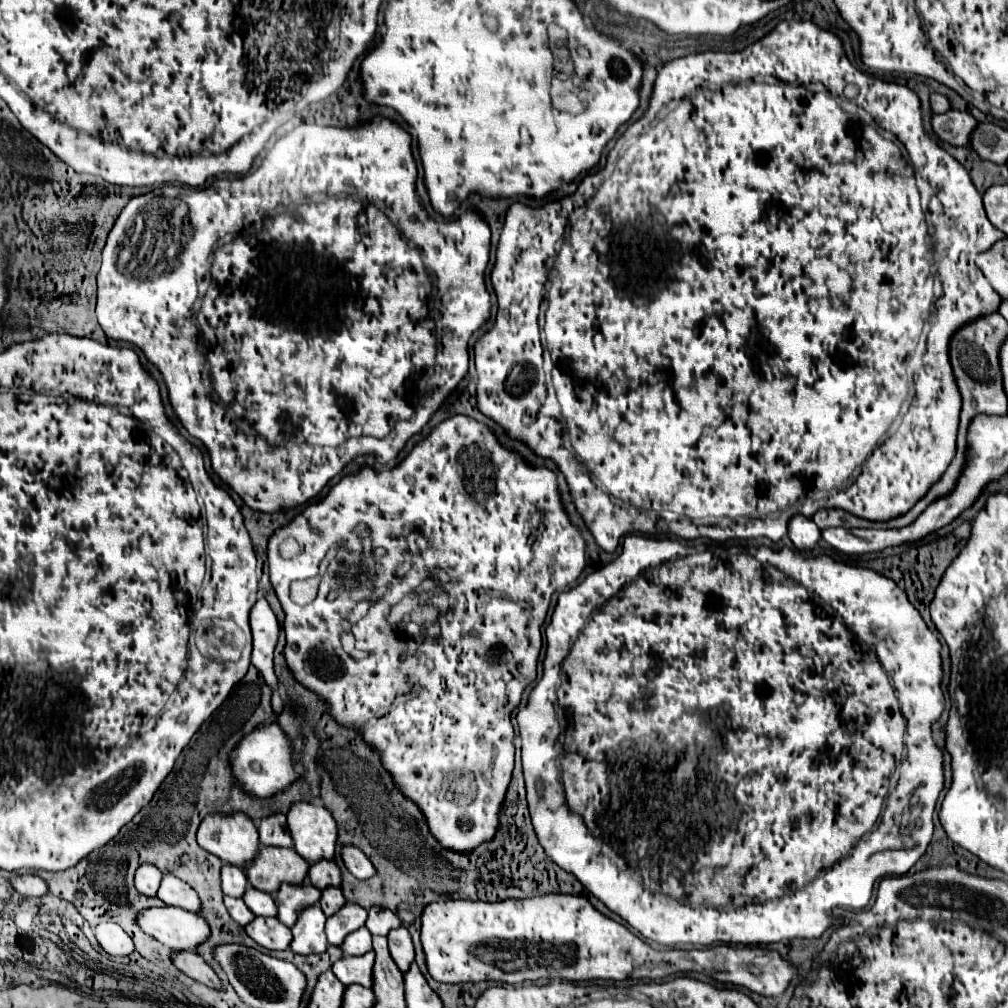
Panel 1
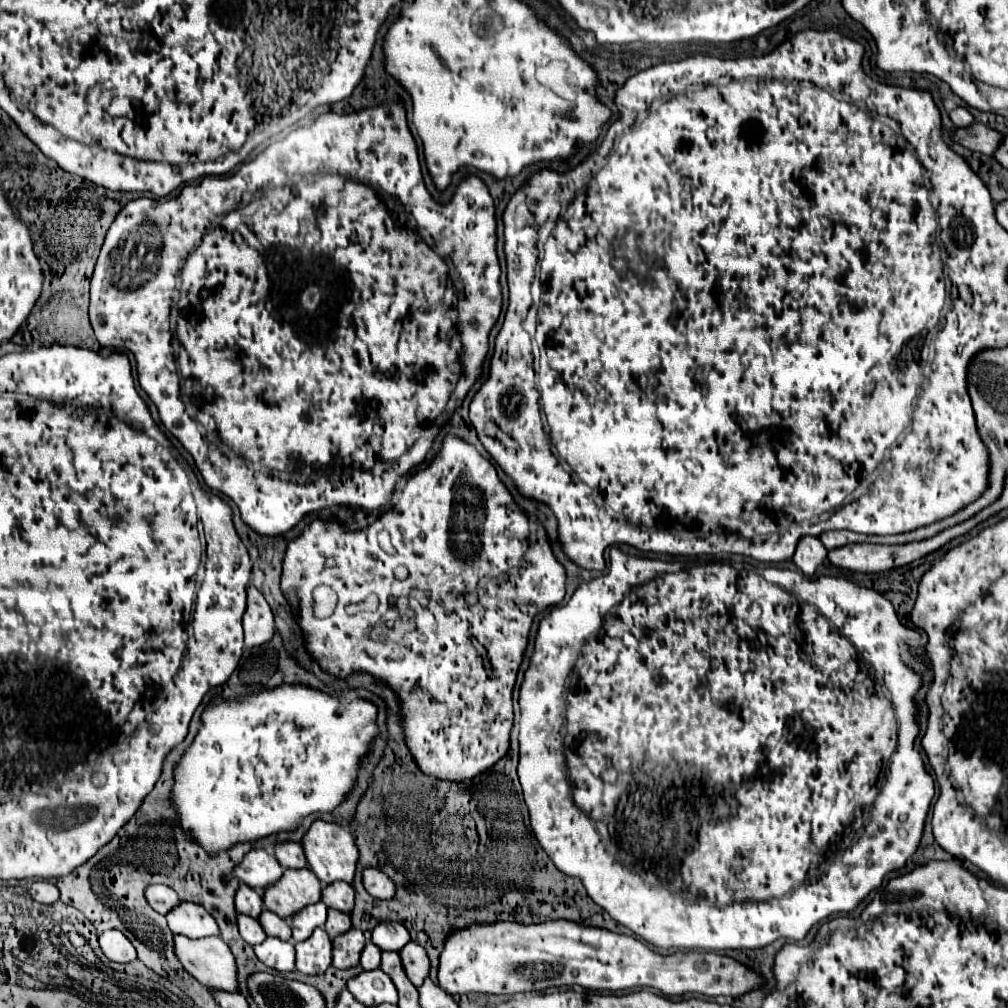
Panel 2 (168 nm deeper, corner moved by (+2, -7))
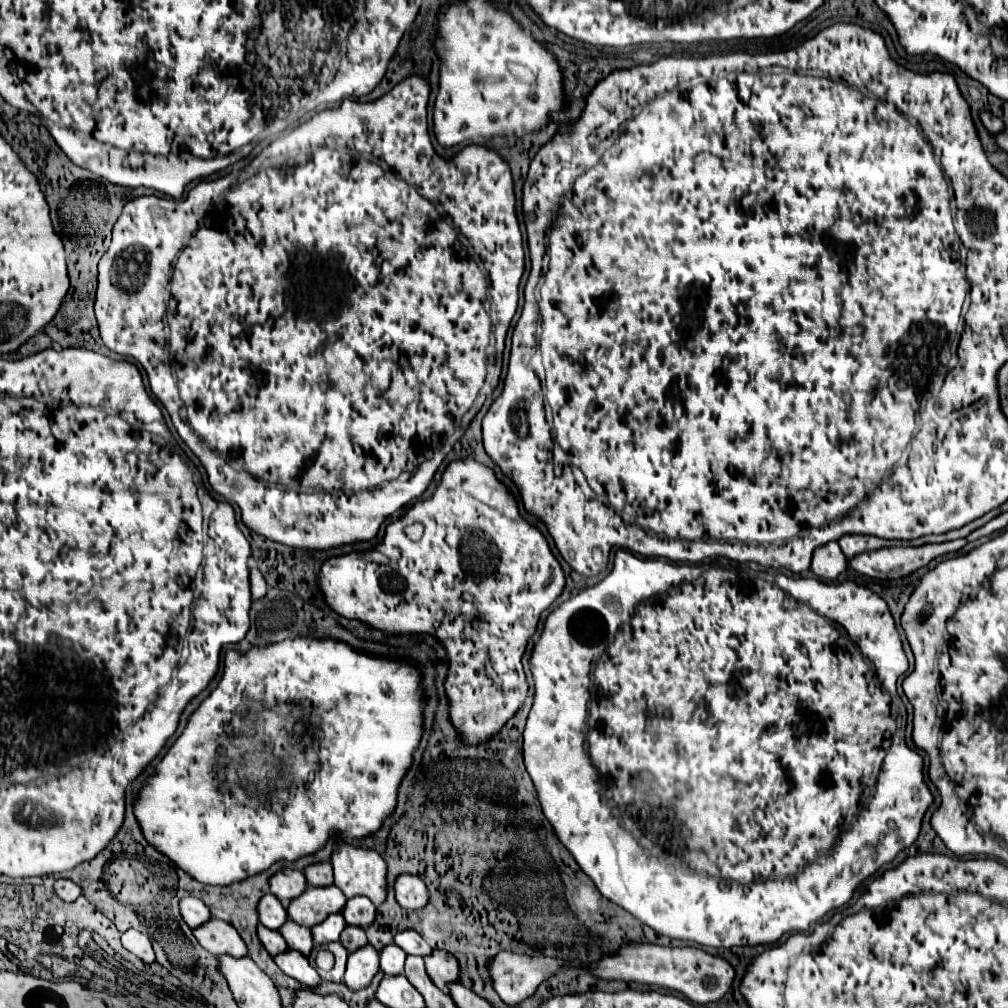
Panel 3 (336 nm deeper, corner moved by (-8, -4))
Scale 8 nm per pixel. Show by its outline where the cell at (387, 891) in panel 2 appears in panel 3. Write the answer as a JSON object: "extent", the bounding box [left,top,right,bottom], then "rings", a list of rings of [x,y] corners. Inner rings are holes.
{"extent":[394,874,428,910],"rings":[[[400,874],[396,878],[394,896],[396,896],[396,902],[406,910],[424,908],[424,904],[428,902],[428,892],[426,892],[424,882],[410,874]]]}

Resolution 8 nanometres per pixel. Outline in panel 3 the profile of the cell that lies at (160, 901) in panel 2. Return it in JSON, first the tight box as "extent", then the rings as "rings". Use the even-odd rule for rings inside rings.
{"extent":[180,896,210,928],"rings":[[[184,896],[180,900],[180,914],[184,918],[184,922],[190,926],[190,928],[196,928],[200,926],[204,920],[210,918],[210,910],[206,908],[206,904],[196,898],[196,896]]]}

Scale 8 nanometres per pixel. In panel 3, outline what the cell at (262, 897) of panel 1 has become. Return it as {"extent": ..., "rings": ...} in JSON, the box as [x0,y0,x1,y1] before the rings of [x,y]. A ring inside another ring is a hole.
{"extent":[278,918,314,956],"rings":[[[288,918],[288,920],[280,926],[278,932],[284,936],[288,948],[300,950],[304,956],[308,956],[308,954],[312,952],[314,942],[312,942],[312,932],[310,932],[308,928],[304,928],[304,926],[300,926],[300,924],[296,924],[296,922],[292,922],[292,920]]]}

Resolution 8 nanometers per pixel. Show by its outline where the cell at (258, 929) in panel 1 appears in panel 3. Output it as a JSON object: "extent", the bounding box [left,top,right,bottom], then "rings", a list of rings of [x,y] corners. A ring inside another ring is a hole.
{"extent":[274,948,320,988],"rings":[[[288,948],[288,950],[280,952],[280,954],[276,954],[276,956],[274,956],[274,962],[278,964],[278,968],[280,968],[284,974],[296,978],[300,984],[304,984],[304,986],[308,986],[308,988],[312,988],[312,986],[316,986],[316,984],[320,982],[320,976],[318,976],[316,970],[308,964],[308,958],[306,958],[304,954],[300,954],[298,950]]]}

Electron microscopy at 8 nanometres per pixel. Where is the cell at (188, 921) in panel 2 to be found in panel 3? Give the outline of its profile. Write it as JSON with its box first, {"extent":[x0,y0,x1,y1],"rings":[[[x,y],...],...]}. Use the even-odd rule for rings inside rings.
{"extent":[192,918,246,956],"rings":[[[220,918],[206,920],[198,928],[194,928],[192,934],[202,944],[202,948],[206,948],[214,956],[220,952],[228,952],[232,956],[246,954],[244,940],[240,940],[240,934],[236,932],[236,928],[232,928],[232,924],[228,924]]]}

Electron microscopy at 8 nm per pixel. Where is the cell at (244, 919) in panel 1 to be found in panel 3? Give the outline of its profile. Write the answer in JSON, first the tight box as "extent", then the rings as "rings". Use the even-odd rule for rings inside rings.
{"extent":[258,924,288,956],"rings":[[[258,924],[258,938],[260,938],[260,942],[264,944],[264,948],[274,956],[274,954],[278,954],[278,952],[284,952],[288,946],[286,946],[286,942],[284,942],[284,938],[280,936],[280,932],[278,930],[270,930],[270,928],[266,928],[264,924]]]}

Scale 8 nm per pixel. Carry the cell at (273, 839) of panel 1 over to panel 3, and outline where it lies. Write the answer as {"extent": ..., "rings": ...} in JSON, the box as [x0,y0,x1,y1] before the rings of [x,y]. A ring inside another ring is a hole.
{"extent":[304,862,334,886],"rings":[[[314,862],[304,868],[304,876],[310,886],[328,886],[334,882],[330,862]]]}

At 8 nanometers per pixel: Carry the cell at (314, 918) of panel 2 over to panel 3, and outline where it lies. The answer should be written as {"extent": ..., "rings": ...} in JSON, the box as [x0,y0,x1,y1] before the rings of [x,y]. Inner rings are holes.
{"extent":[312,914,346,946],"rings":[[[330,914],[324,922],[316,924],[312,928],[312,938],[314,938],[314,944],[320,946],[320,944],[328,944],[328,942],[336,942],[340,938],[340,932],[344,930],[346,922],[342,918],[342,914]]]}

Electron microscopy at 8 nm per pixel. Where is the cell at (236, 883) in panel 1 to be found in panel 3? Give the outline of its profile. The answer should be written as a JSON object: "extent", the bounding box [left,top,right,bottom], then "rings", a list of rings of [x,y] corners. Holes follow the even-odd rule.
{"extent":[258,894,288,930],"rings":[[[264,894],[258,902],[258,918],[264,926],[278,930],[280,924],[284,924],[284,920],[288,918],[288,914],[286,914],[286,908],[282,906],[282,902],[276,896]]]}

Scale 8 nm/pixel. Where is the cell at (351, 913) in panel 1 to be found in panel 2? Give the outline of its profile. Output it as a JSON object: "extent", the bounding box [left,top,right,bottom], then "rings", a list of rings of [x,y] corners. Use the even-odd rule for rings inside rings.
{"extent":[332,929,366,969],"rings":[[[350,929],[348,933],[338,935],[332,941],[332,965],[336,969],[356,967],[364,945],[366,945],[366,939],[358,929]]]}

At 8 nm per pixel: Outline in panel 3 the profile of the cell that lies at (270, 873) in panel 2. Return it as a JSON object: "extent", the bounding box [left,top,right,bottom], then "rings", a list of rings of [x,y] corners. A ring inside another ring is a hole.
{"extent":[268,868,306,900],"rings":[[[282,868],[280,872],[274,872],[268,880],[270,884],[270,892],[280,898],[280,900],[292,900],[296,896],[300,896],[300,892],[304,892],[306,888],[306,878],[300,870],[294,868]]]}

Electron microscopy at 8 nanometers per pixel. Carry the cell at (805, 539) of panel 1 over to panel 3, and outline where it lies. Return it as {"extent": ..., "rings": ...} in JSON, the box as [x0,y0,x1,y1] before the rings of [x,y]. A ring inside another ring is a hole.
{"extent":[810,542,846,580],"rings":[[[828,542],[814,550],[810,570],[824,580],[834,580],[846,570],[846,556],[840,552],[838,542]]]}

